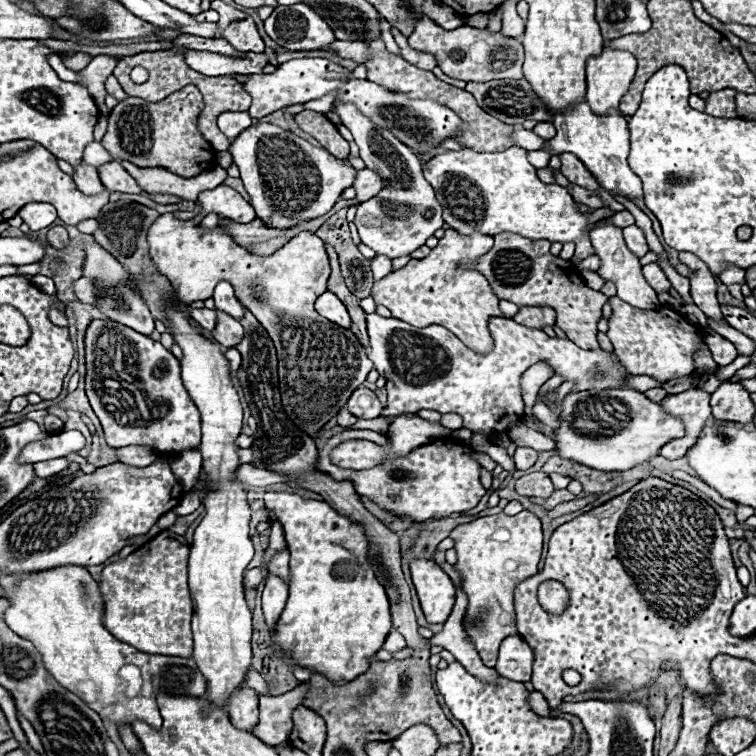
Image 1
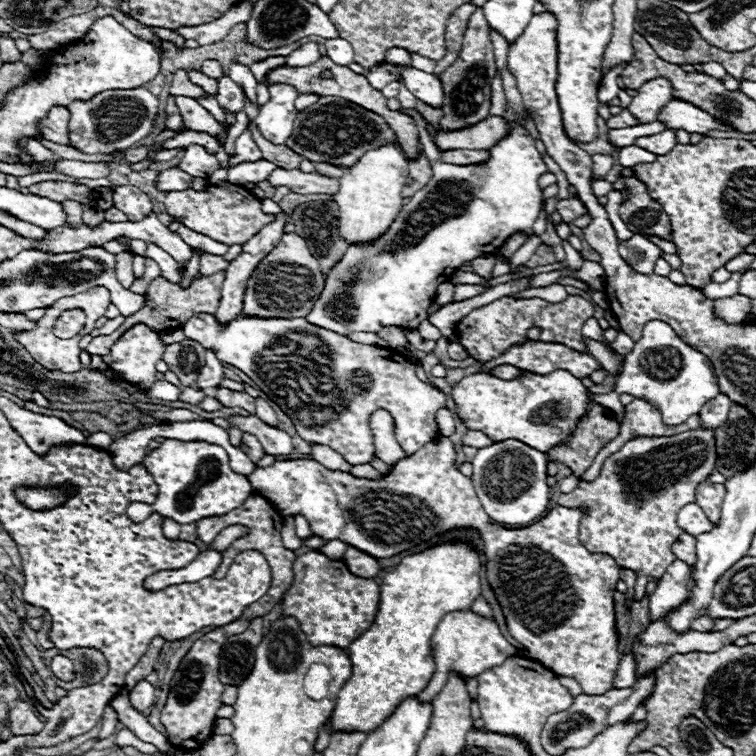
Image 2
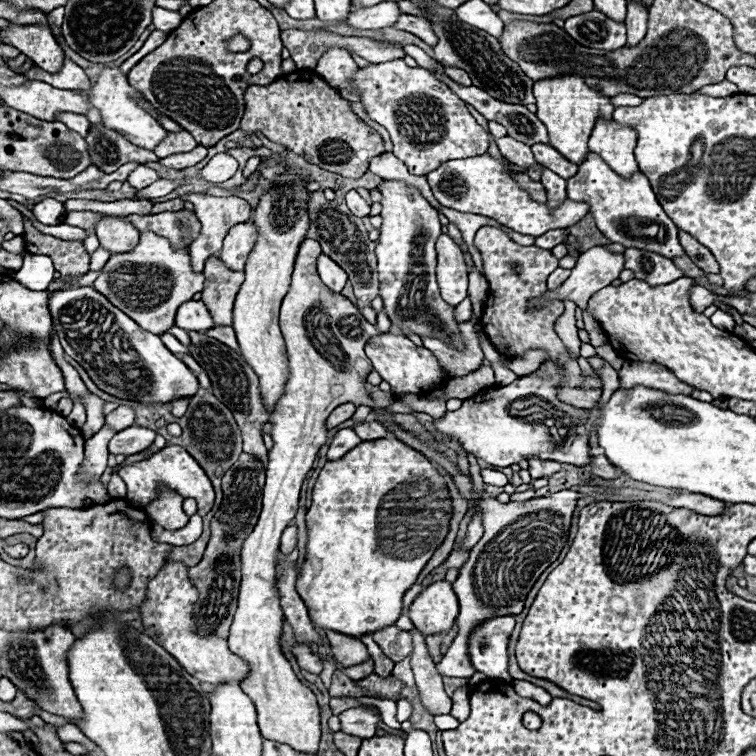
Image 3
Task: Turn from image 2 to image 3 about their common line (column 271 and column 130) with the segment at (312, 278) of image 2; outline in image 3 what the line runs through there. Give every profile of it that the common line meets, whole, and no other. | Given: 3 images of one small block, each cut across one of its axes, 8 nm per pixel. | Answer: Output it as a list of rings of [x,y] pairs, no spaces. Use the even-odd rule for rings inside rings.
[[[140,234],[140,244],[126,254],[116,254],[110,256],[108,264],[104,266],[104,272],[98,276],[94,282],[94,288],[102,292],[114,306],[118,306],[124,314],[128,314],[138,326],[152,334],[164,334],[174,326],[174,314],[182,302],[188,302],[196,292],[202,292],[204,286],[204,274],[194,274],[190,268],[190,256],[184,250],[172,250],[166,238],[156,236],[156,234]]]

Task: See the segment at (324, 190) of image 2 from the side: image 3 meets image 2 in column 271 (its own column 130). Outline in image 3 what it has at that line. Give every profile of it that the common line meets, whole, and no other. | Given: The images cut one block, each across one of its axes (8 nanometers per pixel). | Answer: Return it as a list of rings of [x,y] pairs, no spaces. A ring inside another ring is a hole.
[[[140,164],[140,166],[128,176],[128,182],[130,182],[134,188],[138,188],[138,190],[150,186],[150,184],[156,182],[156,180],[160,180],[158,172],[152,170],[152,168],[148,168],[148,166],[144,166],[144,164]]]

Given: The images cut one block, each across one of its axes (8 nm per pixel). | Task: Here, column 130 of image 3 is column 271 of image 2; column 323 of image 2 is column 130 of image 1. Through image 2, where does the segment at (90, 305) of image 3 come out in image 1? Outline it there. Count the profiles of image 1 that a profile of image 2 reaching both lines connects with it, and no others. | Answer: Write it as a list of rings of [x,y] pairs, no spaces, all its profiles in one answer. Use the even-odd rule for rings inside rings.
[[[94,318],[86,328],[84,352],[86,394],[110,446],[152,446],[158,454],[170,456],[200,446],[200,412],[180,380],[180,362],[170,350],[114,320]]]

